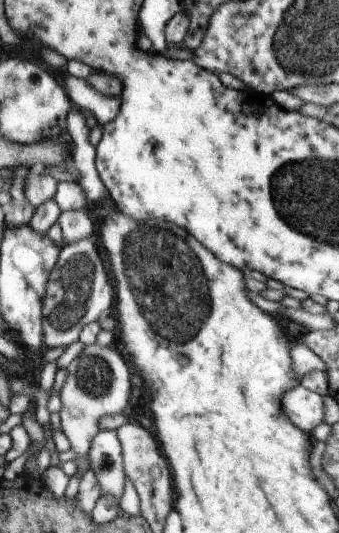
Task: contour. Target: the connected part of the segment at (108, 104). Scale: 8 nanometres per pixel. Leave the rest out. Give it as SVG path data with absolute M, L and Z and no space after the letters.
M69 75L64 82L65 91L70 101L83 111L89 111L97 117L101 125L109 123L117 113L119 113L119 99L117 97L105 97L93 91L93 87L85 79L77 79Z

